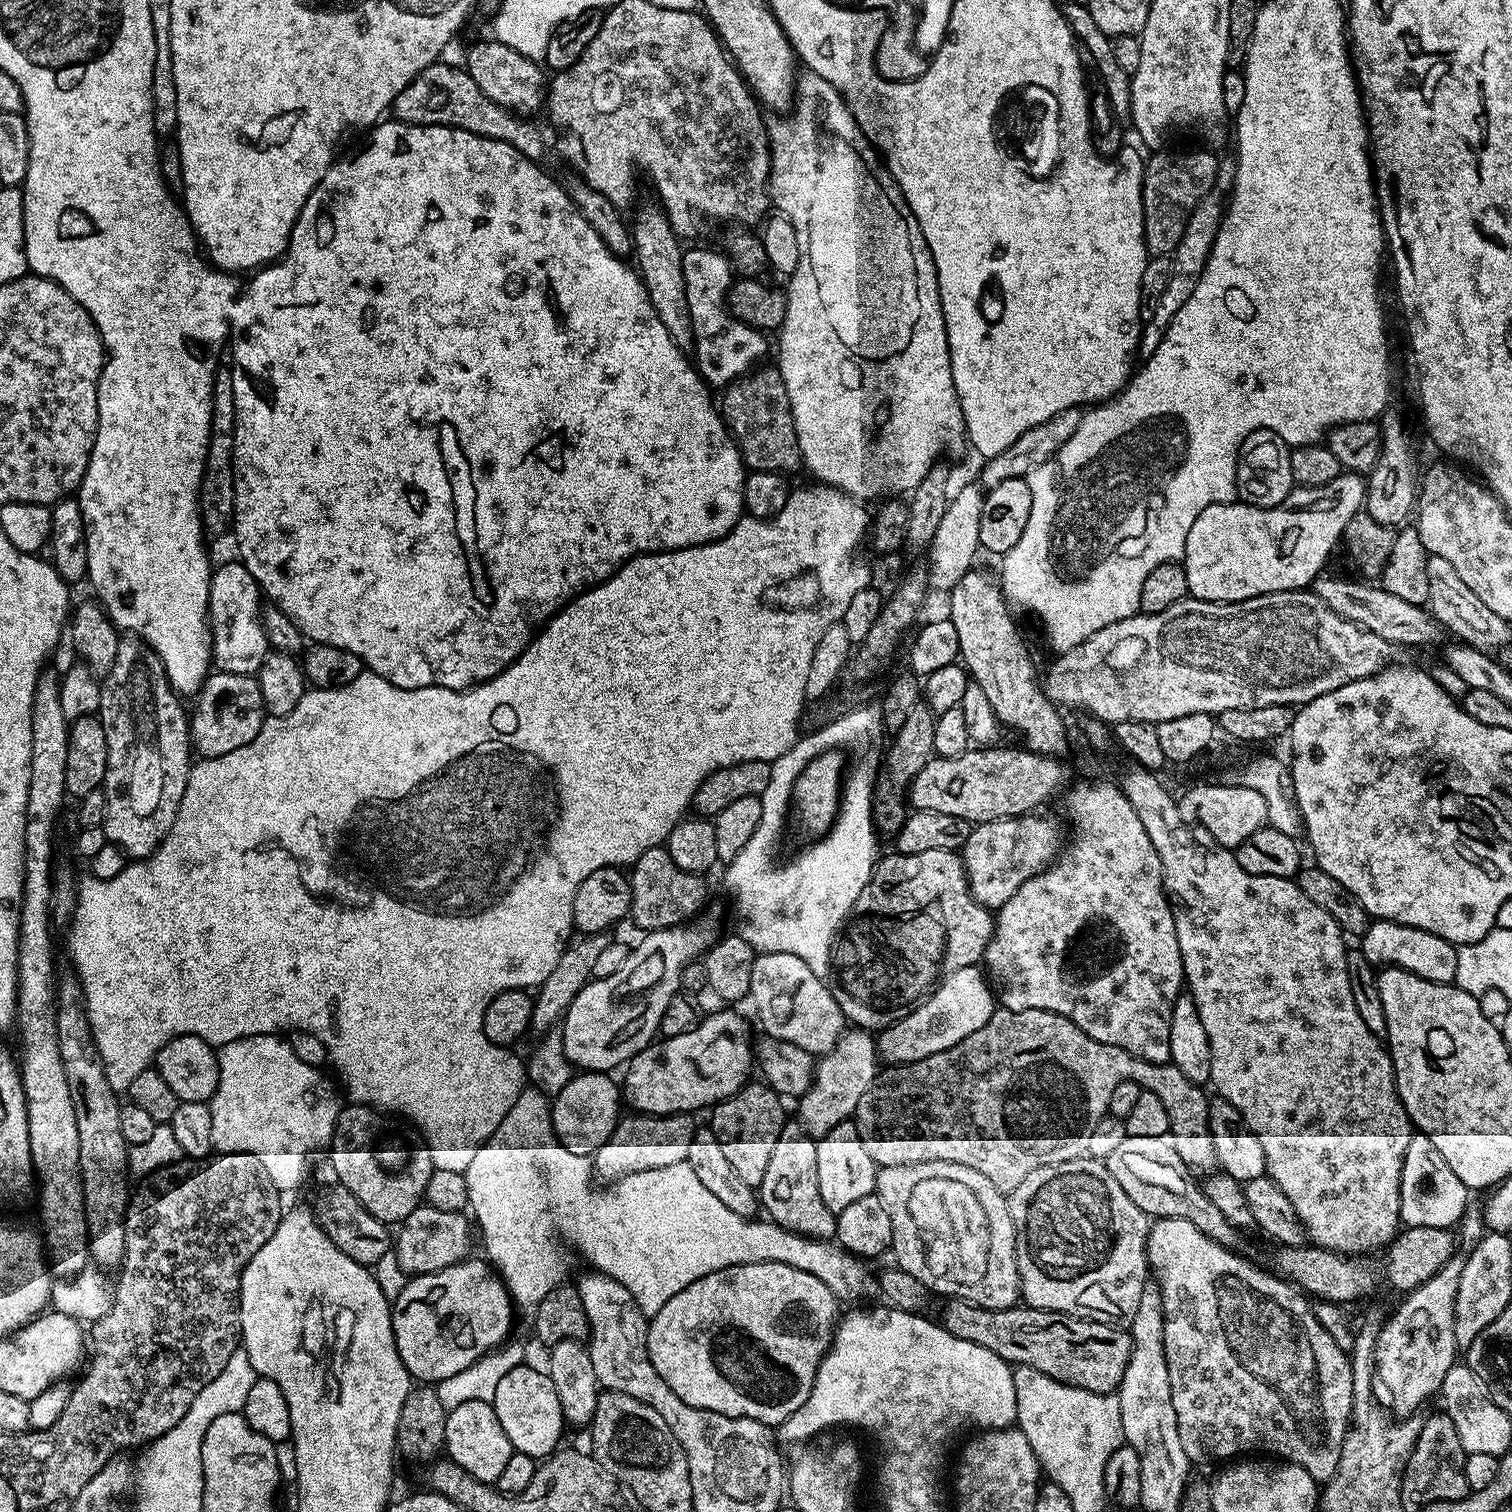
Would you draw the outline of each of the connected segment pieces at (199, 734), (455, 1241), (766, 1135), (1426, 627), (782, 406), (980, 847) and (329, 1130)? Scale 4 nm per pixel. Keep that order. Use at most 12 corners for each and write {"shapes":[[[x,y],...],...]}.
{"shapes":[[[213,671],[190,708],[204,758],[246,746],[266,719],[255,676]],[[413,1210],[394,1236],[412,1278],[467,1261],[463,1211]],[[752,1082],[711,1109],[739,1178],[759,1189],[782,1135],[781,1097]],[[1321,574],[1316,595],[1387,644],[1436,644],[1427,607]],[[775,367],[727,385],[722,415],[745,469],[802,464]],[[1040,814],[973,827],[968,888],[989,910],[1057,855]],[[279,1035],[217,1049],[219,1153],[298,1187],[341,1103]]]}

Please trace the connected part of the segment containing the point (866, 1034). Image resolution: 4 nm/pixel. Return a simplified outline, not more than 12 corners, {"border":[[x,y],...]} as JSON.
{"border":[[848,1030],[799,1097],[813,1138],[855,1113],[878,1075],[873,1033]]}

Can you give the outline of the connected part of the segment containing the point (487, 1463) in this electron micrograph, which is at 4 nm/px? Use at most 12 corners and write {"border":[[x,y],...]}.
{"border":[[489,1402],[447,1409],[443,1451],[495,1485],[513,1454]]}

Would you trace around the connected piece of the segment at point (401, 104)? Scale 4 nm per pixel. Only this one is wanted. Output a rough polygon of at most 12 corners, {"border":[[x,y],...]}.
{"border":[[463,68],[418,73],[390,112],[501,140],[539,161],[535,119],[498,106]]}

